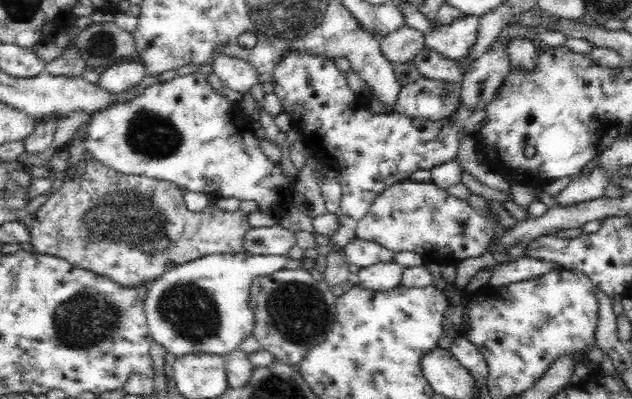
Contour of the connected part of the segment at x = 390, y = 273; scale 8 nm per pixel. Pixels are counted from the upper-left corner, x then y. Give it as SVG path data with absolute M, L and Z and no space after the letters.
M379 263L370 267L360 267L352 280L355 285L362 288L378 291L388 291L388 289L400 286L400 277L402 277L403 266L392 263Z

